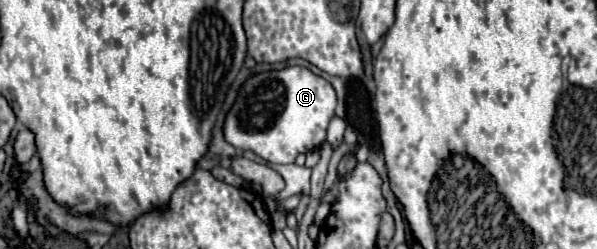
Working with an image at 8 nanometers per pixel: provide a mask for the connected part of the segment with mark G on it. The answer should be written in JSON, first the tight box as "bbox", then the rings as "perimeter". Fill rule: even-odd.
{"bbox":[222,67,336,163],"perimeter":[[[306,67],[264,71],[244,81],[232,109],[226,113],[222,133],[232,147],[252,151],[268,163],[294,163],[298,153],[314,151],[326,139],[336,105],[332,85]]]}

